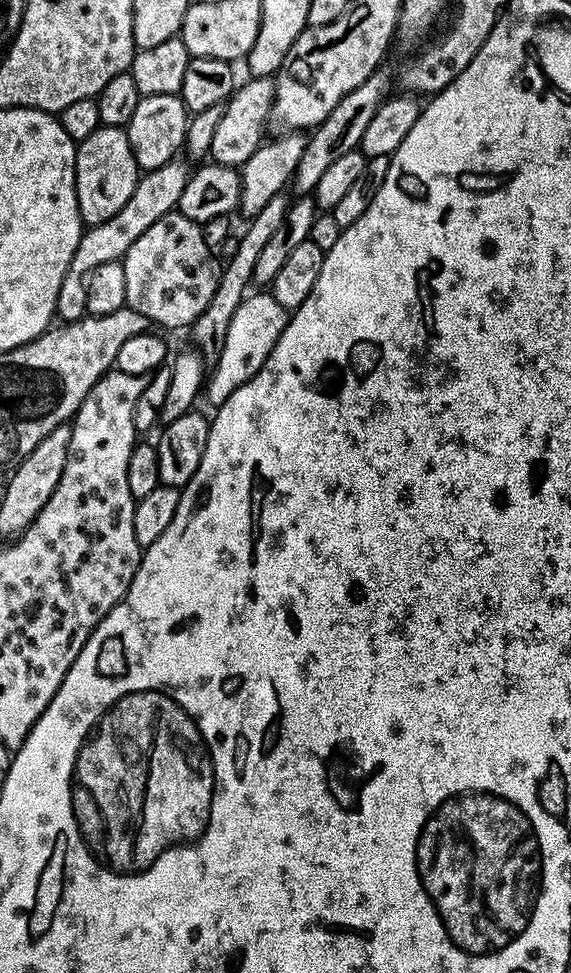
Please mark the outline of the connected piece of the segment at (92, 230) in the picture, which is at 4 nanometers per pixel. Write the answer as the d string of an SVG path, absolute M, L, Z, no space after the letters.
M177 158L158 166L154 170L144 172L134 186L134 194L130 194L130 202L114 214L114 218L106 218L106 222L93 224L81 235L78 250L74 250L74 258L70 258L70 266L66 270L66 278L62 278L62 286L58 290L56 316L61 321L80 320L86 314L86 284L90 274L102 262L123 260L124 255L162 218L167 212L173 211L182 198L182 190L190 175L190 168L183 159Z

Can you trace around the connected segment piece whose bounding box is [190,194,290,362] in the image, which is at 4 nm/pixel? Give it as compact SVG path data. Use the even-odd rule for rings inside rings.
M279 194L269 200L266 206L259 210L256 216L247 221L248 229L245 230L244 236L241 235L237 242L237 249L232 257L226 260L222 271L219 273L214 298L210 298L210 306L202 310L199 318L190 326L192 340L197 349L202 353L203 359L208 362L215 362L220 357L220 351L226 338L226 330L230 326L230 318L234 318L234 310L244 301L246 289L252 284L252 275L254 274L254 262L258 262L258 254L262 254L272 235L278 231L278 226L282 226L282 218L286 218L286 210L290 203L289 197Z

